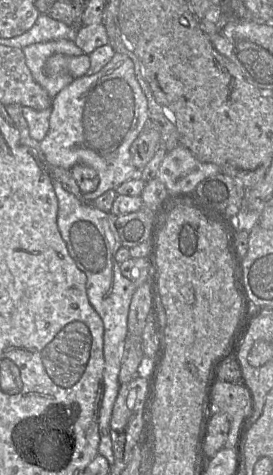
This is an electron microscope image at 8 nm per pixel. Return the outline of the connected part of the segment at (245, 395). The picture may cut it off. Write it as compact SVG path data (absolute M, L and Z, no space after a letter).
M219 380L214 386L213 397L217 409L230 417L231 428L224 444L224 448L230 448L239 436L242 420L249 407L250 393L241 380Z

